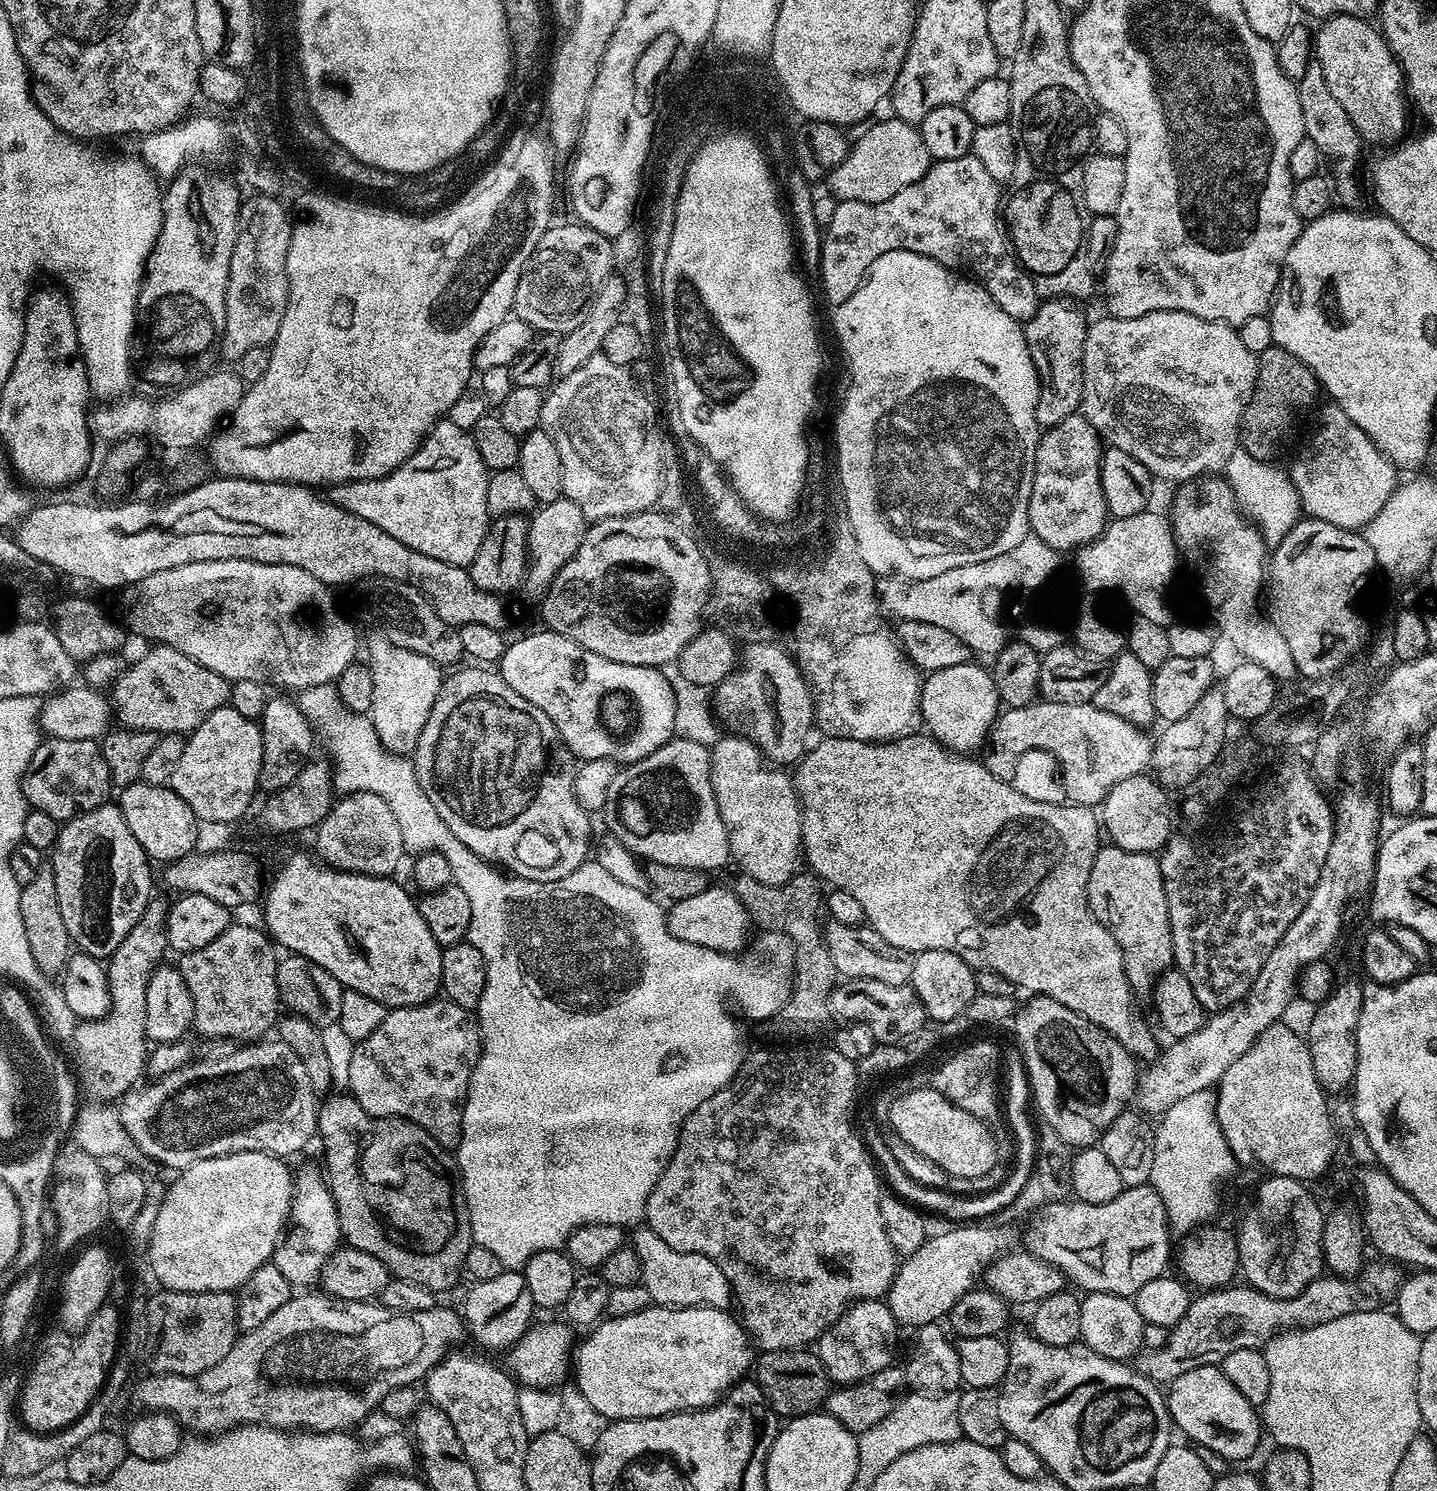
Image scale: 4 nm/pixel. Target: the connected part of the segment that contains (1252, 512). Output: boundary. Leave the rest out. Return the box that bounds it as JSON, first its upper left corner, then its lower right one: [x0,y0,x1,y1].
[1226,450,1302,546]

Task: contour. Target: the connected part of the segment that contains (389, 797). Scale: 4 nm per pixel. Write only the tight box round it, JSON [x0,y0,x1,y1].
[299,683,493,885]

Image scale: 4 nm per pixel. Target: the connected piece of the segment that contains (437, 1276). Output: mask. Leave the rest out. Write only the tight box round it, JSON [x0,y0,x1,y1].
[316,1094,474,1294]

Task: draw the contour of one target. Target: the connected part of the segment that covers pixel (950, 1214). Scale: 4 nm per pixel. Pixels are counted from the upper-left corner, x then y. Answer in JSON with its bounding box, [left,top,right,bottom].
[860,1042,1038,1224]

